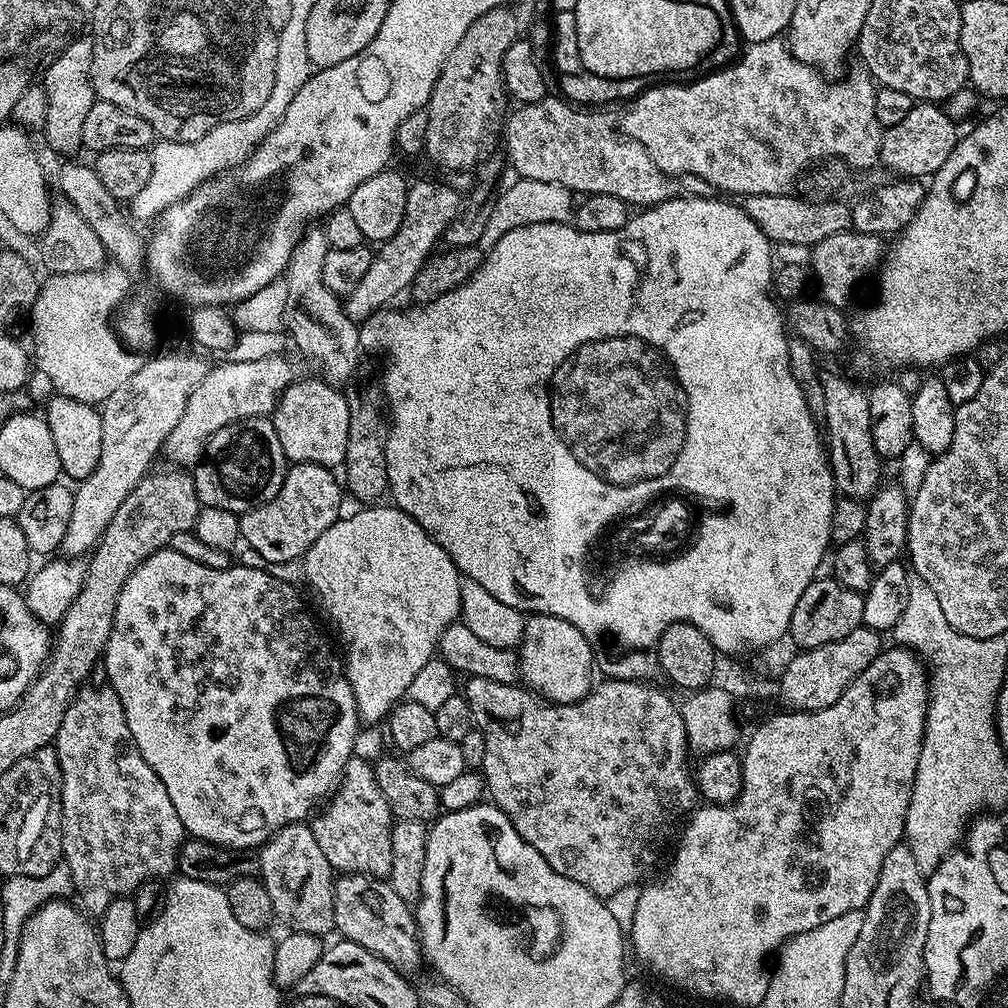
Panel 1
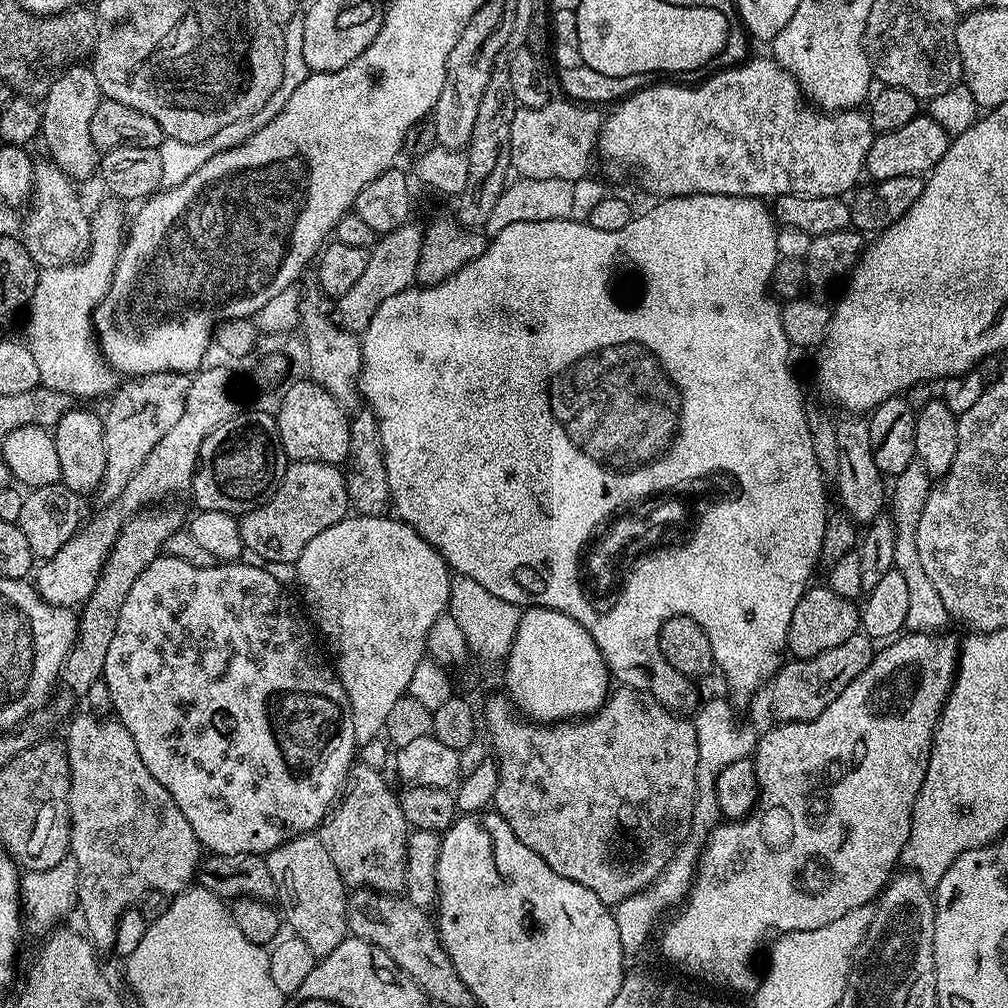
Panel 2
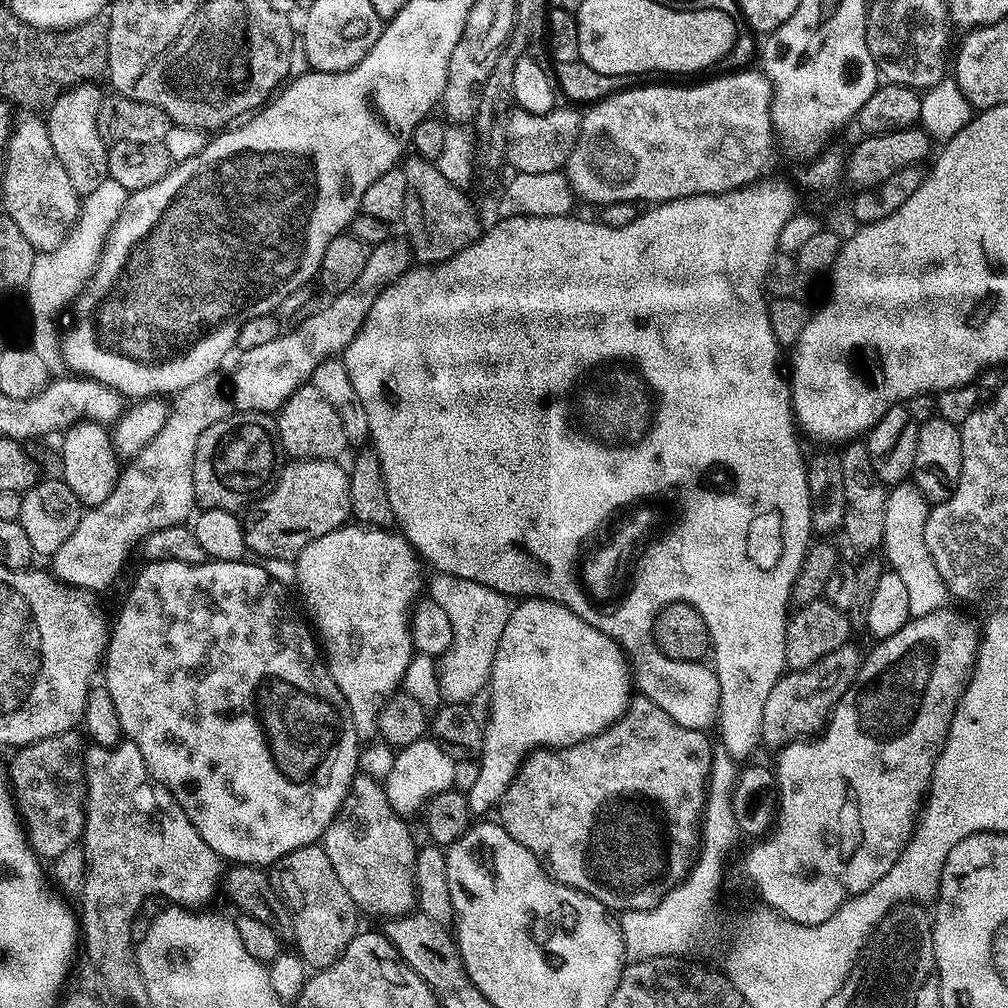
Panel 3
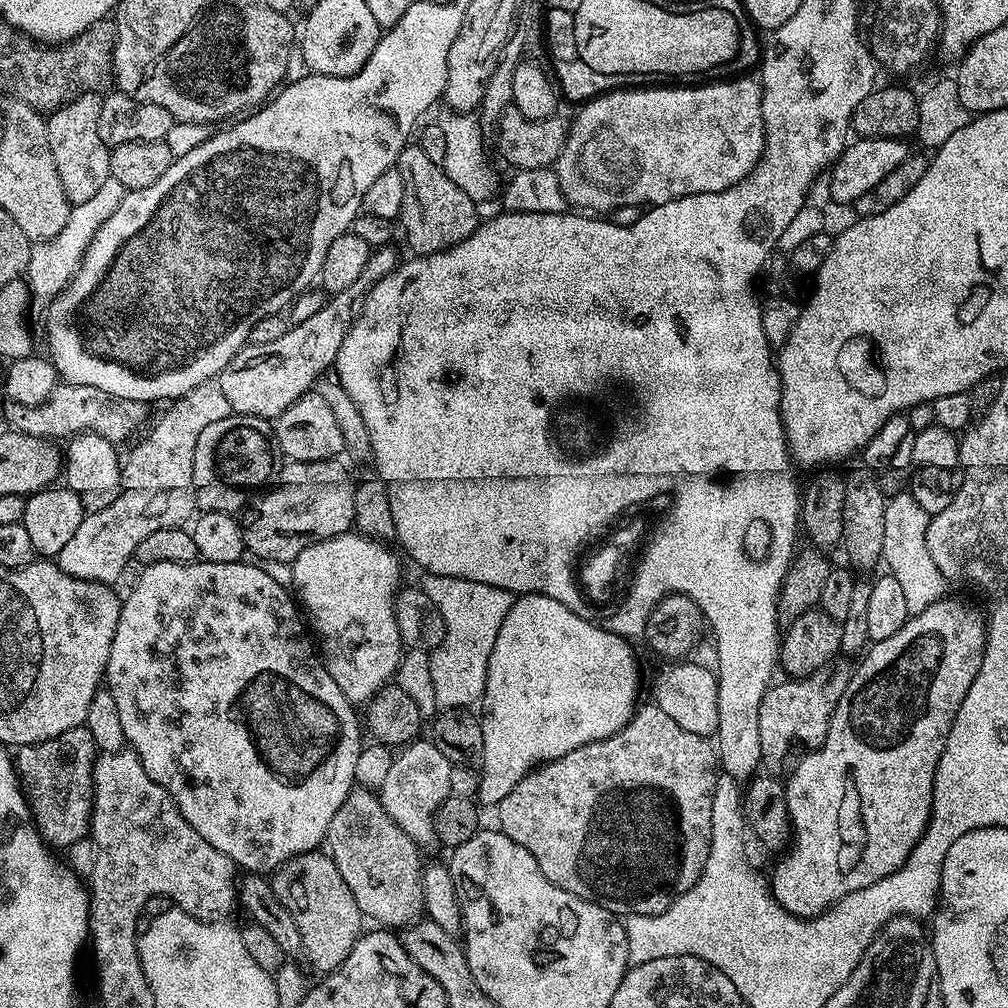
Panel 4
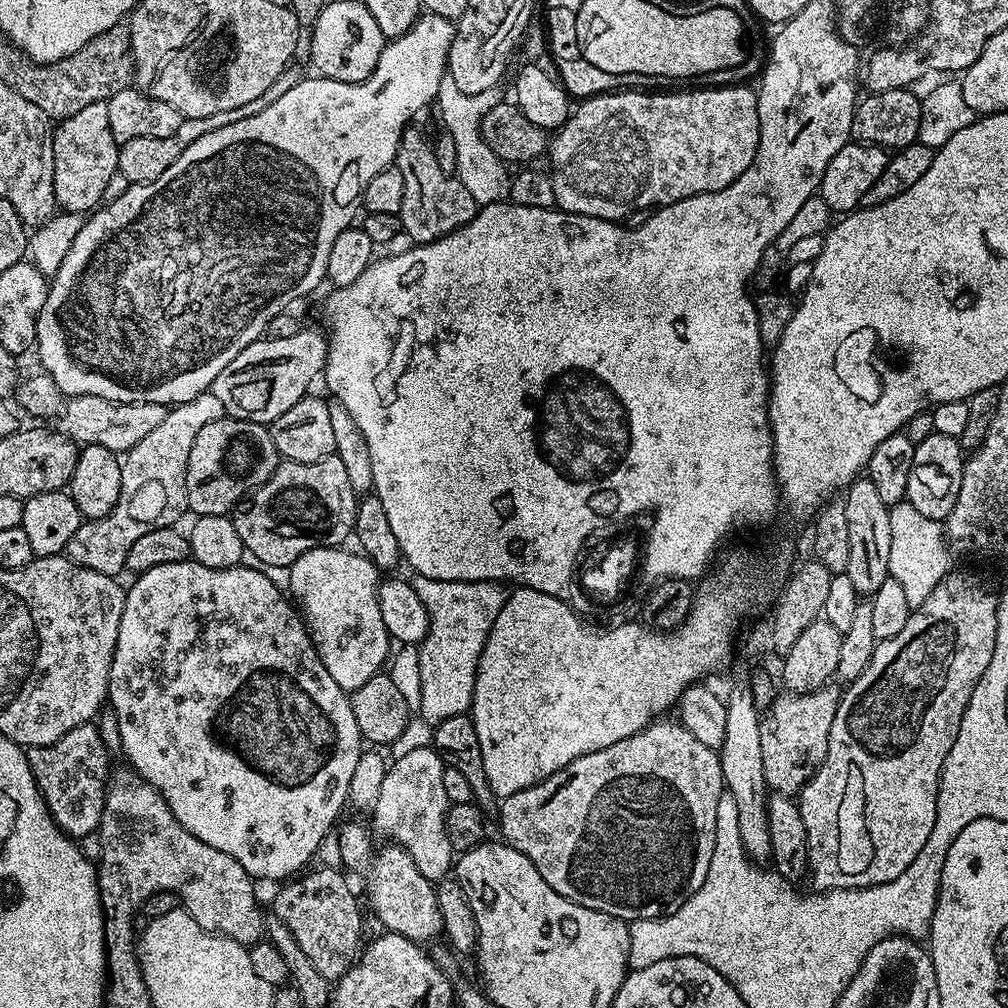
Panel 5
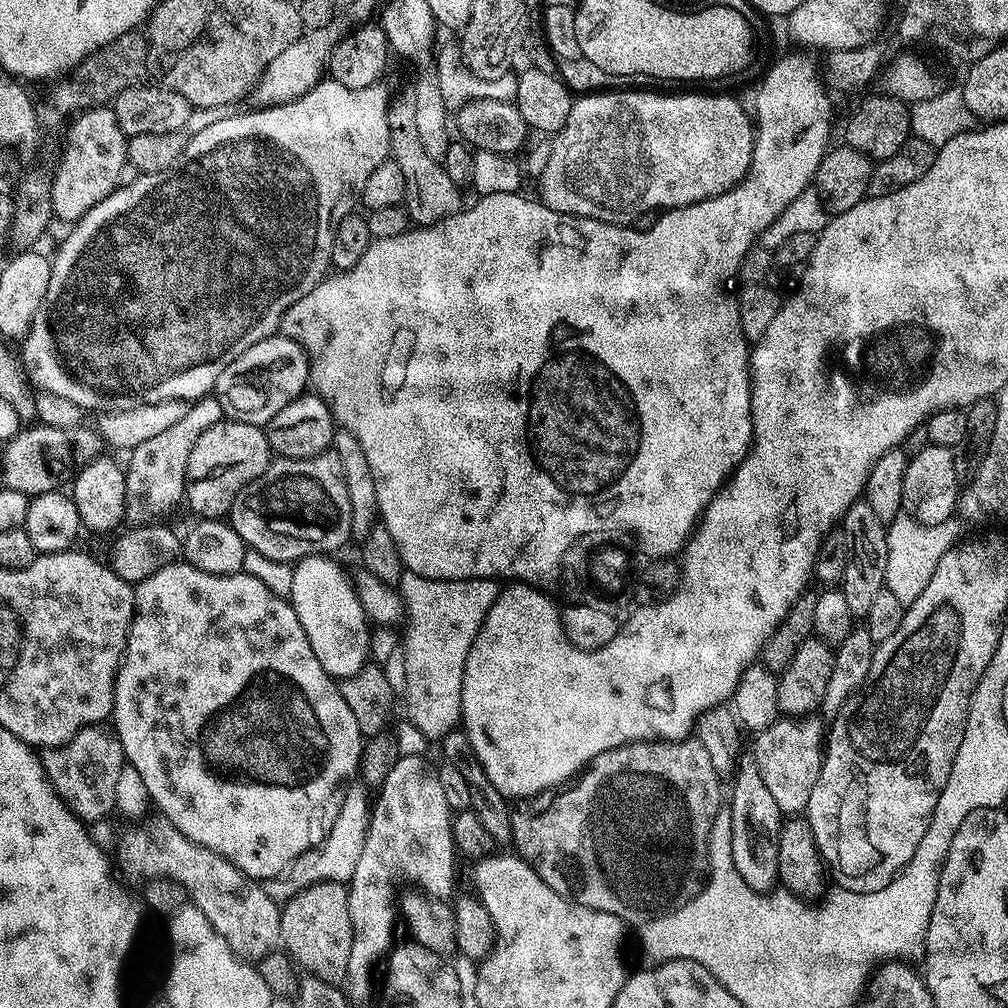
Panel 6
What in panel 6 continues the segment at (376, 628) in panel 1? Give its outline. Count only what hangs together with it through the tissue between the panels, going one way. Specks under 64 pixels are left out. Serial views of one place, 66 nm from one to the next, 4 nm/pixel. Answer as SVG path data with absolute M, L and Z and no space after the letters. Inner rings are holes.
M308 554L305 560L295 561L290 603L294 614L298 614L298 622L302 622L302 630L306 630L306 639L310 641L310 650L314 650L314 658L322 662L322 670L326 670L337 681L341 681L358 674L365 664L369 663L368 651L372 648L373 629L356 593L353 577L347 576L332 560L335 559L324 554Z

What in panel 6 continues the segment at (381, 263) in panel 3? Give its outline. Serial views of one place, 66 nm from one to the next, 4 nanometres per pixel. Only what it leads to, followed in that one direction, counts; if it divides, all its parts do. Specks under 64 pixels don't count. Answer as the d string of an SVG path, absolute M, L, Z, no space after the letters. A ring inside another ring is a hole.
M273 334L250 346L246 354L238 354L238 358L218 374L214 395L227 419L266 426L282 406L294 402L309 384L310 365L304 347L290 338Z

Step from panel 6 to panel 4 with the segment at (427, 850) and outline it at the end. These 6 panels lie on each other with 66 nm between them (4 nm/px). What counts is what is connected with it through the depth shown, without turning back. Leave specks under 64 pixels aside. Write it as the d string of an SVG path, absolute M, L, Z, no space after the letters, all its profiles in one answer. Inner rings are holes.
M417 738L401 747L392 757L392 765L386 774L386 782L378 789L378 795L386 814L405 832L417 846L437 843L434 818L438 806L450 794L450 770L453 764L441 754L431 739Z

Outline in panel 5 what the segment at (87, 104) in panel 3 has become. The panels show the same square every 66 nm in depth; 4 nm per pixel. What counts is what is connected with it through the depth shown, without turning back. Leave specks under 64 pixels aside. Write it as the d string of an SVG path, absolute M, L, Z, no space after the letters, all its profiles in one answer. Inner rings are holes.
M105 102L82 106L78 114L59 121L52 134L54 146L54 198L65 212L88 214L105 199L110 178L118 175L120 145L110 134L110 114Z

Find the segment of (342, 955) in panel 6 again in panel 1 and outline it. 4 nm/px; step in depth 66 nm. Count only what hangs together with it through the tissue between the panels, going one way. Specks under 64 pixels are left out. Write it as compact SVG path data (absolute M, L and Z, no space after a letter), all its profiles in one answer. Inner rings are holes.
M301 822L299 824L288 824L285 828L282 830L278 830L274 835L272 835L266 843L262 845L262 847L259 849L258 855L260 857L260 875L259 879L263 880L264 885L266 886L266 894L270 894L270 902L274 902L274 910L276 911L275 919L277 921L280 920L284 924L289 924L287 927L291 929L293 932L305 932L306 934L310 934L311 936L319 936L321 938L327 937L326 934L329 931L330 933L335 929L336 927L336 919L334 918L334 890L336 889L335 883L334 883L334 869L330 866L330 862L326 862L326 854L322 854L322 849L318 847L318 841L315 840L314 834L312 833L311 827L307 823Z

